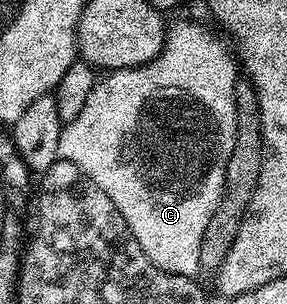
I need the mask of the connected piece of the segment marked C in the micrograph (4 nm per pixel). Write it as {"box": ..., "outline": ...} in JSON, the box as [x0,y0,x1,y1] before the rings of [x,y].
{"box":[60,21,238,277],"outline":[[[183,21],[167,28],[164,37],[164,47],[160,50],[160,55],[154,57],[149,63],[144,63],[140,67],[120,67],[116,71],[107,72],[95,85],[86,97],[86,106],[82,113],[74,121],[64,124],[60,134],[60,158],[78,165],[110,201],[122,213],[130,233],[142,245],[142,253],[154,261],[164,271],[169,271],[175,275],[187,275],[196,277],[201,274],[200,270],[200,250],[202,249],[202,233],[206,233],[206,224],[210,222],[210,217],[218,205],[218,201],[224,192],[224,178],[226,177],[226,161],[230,161],[230,153],[234,149],[234,129],[236,128],[236,110],[234,109],[234,89],[238,78],[238,63],[233,52],[228,51],[207,31],[203,22]]]}

